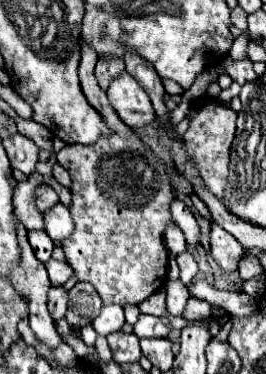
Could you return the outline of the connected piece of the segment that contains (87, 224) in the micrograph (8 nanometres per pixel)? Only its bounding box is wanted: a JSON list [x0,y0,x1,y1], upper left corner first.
[58,40,174,304]

